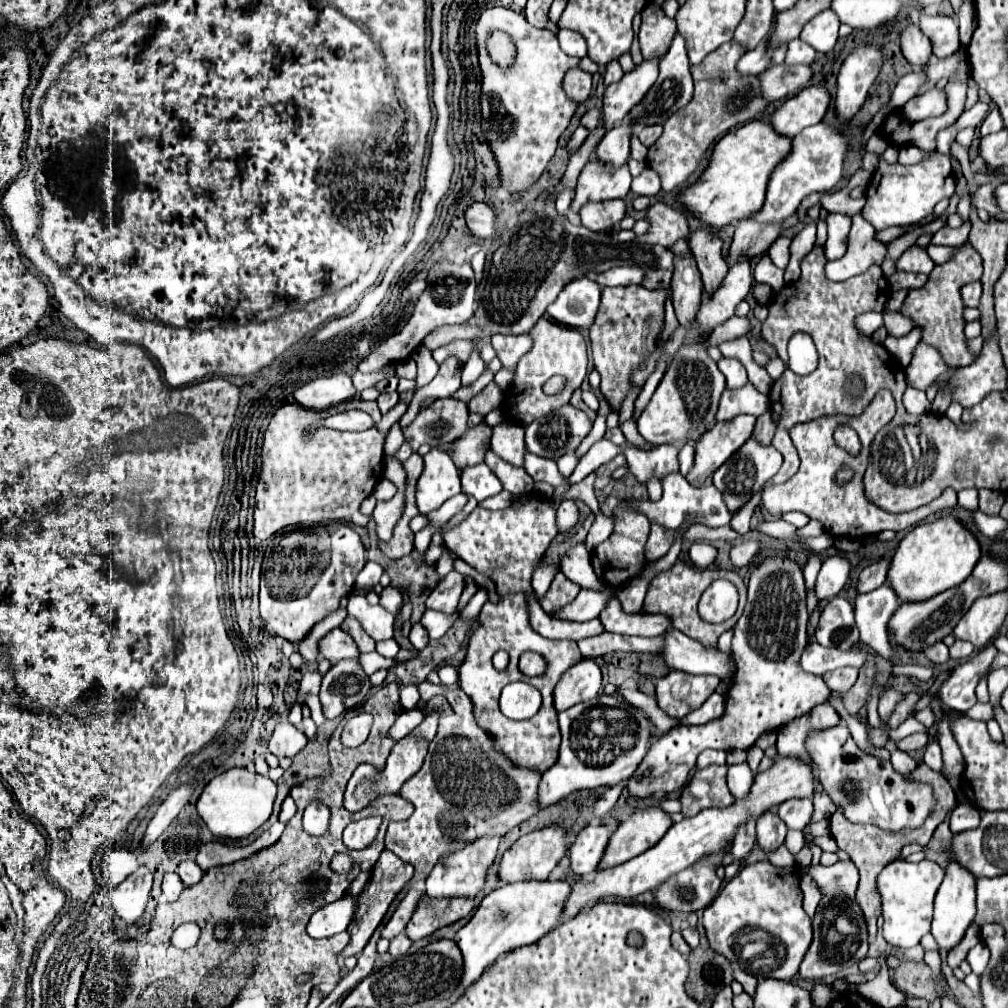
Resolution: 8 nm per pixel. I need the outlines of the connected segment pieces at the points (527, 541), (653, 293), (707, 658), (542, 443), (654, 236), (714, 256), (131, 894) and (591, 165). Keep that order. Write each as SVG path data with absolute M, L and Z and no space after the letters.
M530 498L520 510L474 508L458 526L446 530L444 544L466 564L494 580L500 596L524 592L534 594L530 578L536 562L556 536L556 512L540 498Z
M642 284L602 288L600 310L592 328L589 328L589 338L594 367L602 376L600 392L614 412L620 412L626 394L634 388L630 380L632 372L650 356L658 344L664 326L664 302L668 292L670 290L646 290Z
M676 628L664 634L662 656L672 670L690 674L714 674L720 680L728 680L734 674L734 660L730 654L718 648L704 648L700 642L688 638Z
M566 404L526 426L526 450L558 460L564 454L572 454L588 436L590 428L588 414Z
M662 202L648 208L648 222L650 222L650 232L638 238L640 242L652 242L652 244L660 244L668 248L678 238L686 238L690 232L686 214Z
M700 228L690 234L690 250L698 262L704 290L710 290L712 296L722 286L722 280L728 274L728 266L722 260L720 248L722 248L720 236L708 228Z
M140 866L112 890L112 904L118 916L124 922L134 924L146 908L150 890L152 890L152 872L146 866Z
M590 160L578 176L576 194L570 208L572 212L578 214L586 202L626 198L626 194L630 192L630 182L632 182L632 176L628 172L628 166L620 166L612 170L596 160Z

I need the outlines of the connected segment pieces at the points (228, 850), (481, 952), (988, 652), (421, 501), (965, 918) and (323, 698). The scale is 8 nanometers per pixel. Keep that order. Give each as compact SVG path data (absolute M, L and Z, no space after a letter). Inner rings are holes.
M274 824L272 826L272 834L270 832L264 832L260 838L256 838L252 844L248 846L234 846L234 844L222 844L222 842L206 842L200 846L198 850L198 858L196 858L196 864L202 868L202 870L208 870L212 866L222 866L222 864L232 864L232 862L238 862L242 858L248 858L252 854L256 854L260 848L264 846L270 846L274 844L280 834L282 834L282 828L284 824Z
M544 880L544 882L516 882L504 884L490 892L474 912L472 920L456 932L456 944L464 954L464 976L462 988L472 984L498 956L526 944L538 942L560 922L566 898L570 896L570 884L566 880Z
M988 644L974 658L956 666L954 672L950 674L950 678L940 688L940 694L938 694L940 702L946 704L948 708L952 708L954 712L962 712L962 714L968 712L976 702L974 690L976 690L980 678L988 676L988 672L992 670L992 662L994 662L996 654L998 654L998 650L992 644Z
M438 448L424 456L424 470L416 484L416 500L420 514L428 514L460 492L460 472L452 458Z
M948 860L944 882L934 900L934 920L932 920L932 936L940 948L950 950L962 940L966 928L970 926L970 922L976 916L974 900L976 900L976 878L968 870L962 870L962 866L958 866L958 862Z
M346 658L332 664L328 674L322 678L320 688L320 704L324 716L334 720L346 710L360 706L366 700L370 688L372 684L358 658Z

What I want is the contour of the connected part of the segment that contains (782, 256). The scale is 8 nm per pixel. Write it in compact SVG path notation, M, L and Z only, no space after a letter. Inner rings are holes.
M780 236L780 238L776 238L774 244L768 248L768 254L770 254L772 262L774 262L778 268L786 268L786 264L788 264L788 258L790 258L790 242L792 242L790 236Z

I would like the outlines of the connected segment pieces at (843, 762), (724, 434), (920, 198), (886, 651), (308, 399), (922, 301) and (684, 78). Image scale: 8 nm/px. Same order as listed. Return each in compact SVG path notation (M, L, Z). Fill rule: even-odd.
M846 724L832 726L830 730L814 730L814 734L806 738L806 752L818 768L818 778L824 792L836 806L844 808L850 822L874 824L894 832L902 828L918 828L934 806L932 786L922 782L906 782L906 776L894 772L888 760L864 754L854 744Z
M738 416L730 422L718 422L712 430L694 442L694 466L686 480L692 486L702 486L752 434L754 416Z
M876 134L868 140L866 152L874 152L878 156L878 170L874 172L868 190L866 190L866 206L862 214L870 222L900 222L900 224L912 224L922 222L926 216L934 212L934 206L942 200L954 194L954 176L950 166L950 156L932 152L928 158L924 158L918 164L888 164L882 154L882 138L876 138Z
M880 586L868 594L856 596L855 622L860 630L860 640L886 660L894 658L886 624L901 601L890 586Z
M340 372L328 378L316 378L294 392L294 398L300 406L312 410L326 410L340 402L350 400L356 394L356 388L348 384L348 374Z
M970 242L962 244L960 250L954 254L952 260L948 260L946 264L934 266L934 270L928 276L928 282L918 288L918 290L910 290L910 294L906 296L900 314L908 316L914 326L922 328L922 340L928 346L934 346L936 350L940 350L946 366L968 366L974 362L974 358L970 356L968 348L966 348L966 336L964 336L964 304L960 298L960 288L966 282L976 282L982 276L982 258L980 254L970 246Z
M680 34L674 36L670 50L664 54L660 62L660 76L654 82L654 86L646 92L646 98L634 110L630 110L630 122L640 124L640 126L654 126L654 124L664 124L674 112L684 108L692 98L692 76L690 76L690 62L686 56L686 46L684 38Z

